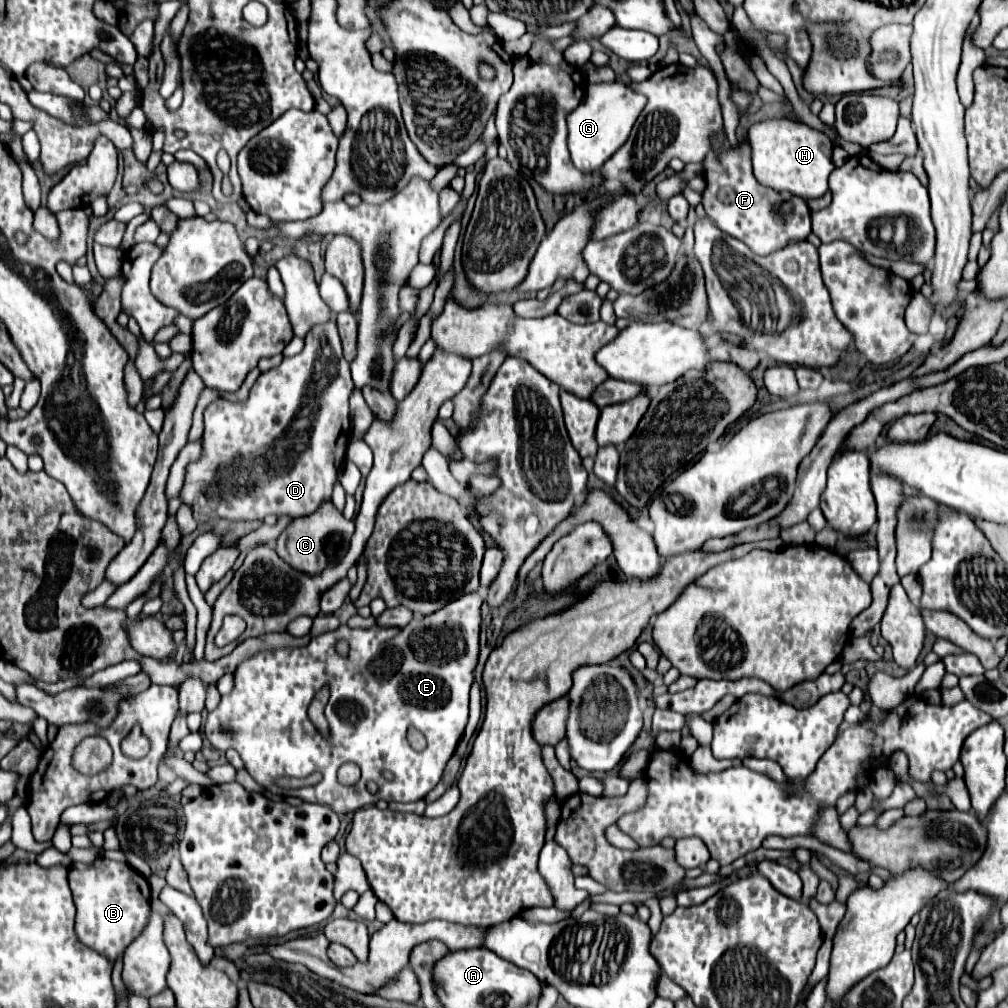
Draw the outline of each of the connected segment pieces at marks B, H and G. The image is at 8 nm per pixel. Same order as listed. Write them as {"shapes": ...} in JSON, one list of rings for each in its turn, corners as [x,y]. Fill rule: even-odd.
{"shapes":[[[[96,858],[92,864],[74,862],[68,870],[76,904],[76,934],[92,950],[116,960],[120,952],[142,932],[148,920],[148,880],[128,864]]],[[[788,118],[764,120],[748,130],[748,144],[752,148],[754,176],[766,188],[776,192],[792,192],[804,200],[820,198],[828,192],[828,176],[834,170],[834,146],[826,134]]],[[[604,82],[604,84],[590,84],[586,90],[584,100],[576,110],[568,114],[568,148],[572,164],[582,174],[592,174],[598,170],[630,136],[630,130],[642,112],[646,98],[636,94],[622,82]]]]}

